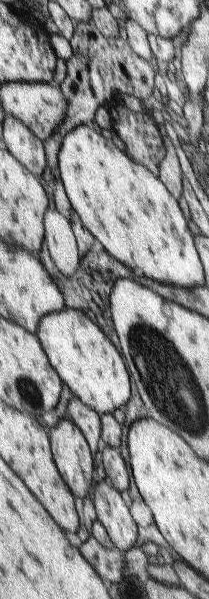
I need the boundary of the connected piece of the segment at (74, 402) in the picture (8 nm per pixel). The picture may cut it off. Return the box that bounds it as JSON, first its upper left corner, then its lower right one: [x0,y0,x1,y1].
[64,396,102,453]

